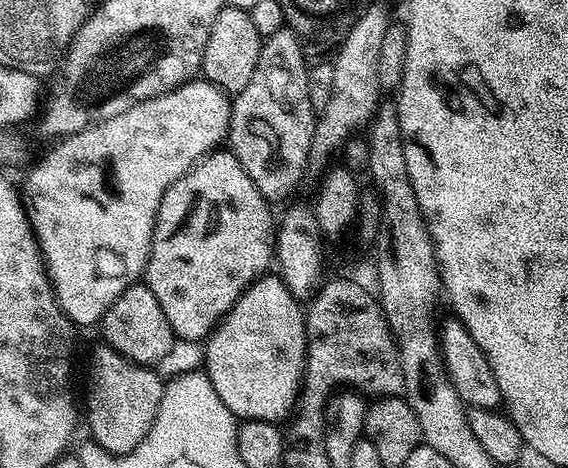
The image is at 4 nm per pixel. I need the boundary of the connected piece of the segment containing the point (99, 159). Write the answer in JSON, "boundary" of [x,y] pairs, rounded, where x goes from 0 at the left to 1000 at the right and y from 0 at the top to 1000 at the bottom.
{"boundary":[[[336,169],[327,175],[327,179],[313,182],[308,190],[296,192],[292,199],[285,199],[276,207],[261,209],[257,216],[239,216],[236,224],[218,237],[217,244],[208,244],[199,248],[194,254],[183,254],[180,261],[169,261],[165,267],[158,267],[155,274],[139,280],[139,284],[130,284],[123,291],[111,291],[102,312],[97,318],[88,318],[81,329],[69,333],[65,342],[58,346],[51,355],[49,368],[53,372],[46,378],[46,412],[42,404],[42,429],[49,440],[49,453],[53,457],[53,481],[60,489],[60,500],[67,506],[67,524],[74,532],[74,549],[81,556],[81,581],[88,588],[88,605],[95,611],[95,630],[102,639],[102,652],[109,658],[109,667],[116,671],[118,677],[123,679],[125,686],[130,688],[132,697],[144,699],[144,694],[165,694],[171,697],[181,673],[190,665],[190,656],[199,647],[206,635],[210,635],[218,620],[224,618],[227,609],[238,607],[255,585],[257,581],[257,558],[264,549],[264,521],[268,519],[268,511],[271,509],[271,462],[278,455],[278,444],[282,442],[282,434],[289,425],[289,408],[292,402],[305,391],[310,382],[317,382],[326,374],[335,359],[350,342],[352,325],[349,327],[349,310],[370,310],[363,314],[377,314],[384,299],[387,303],[394,293],[394,224],[391,233],[391,214],[394,214],[394,201],[389,190],[384,188],[382,182],[371,177],[371,173],[364,173],[361,169]]]}

